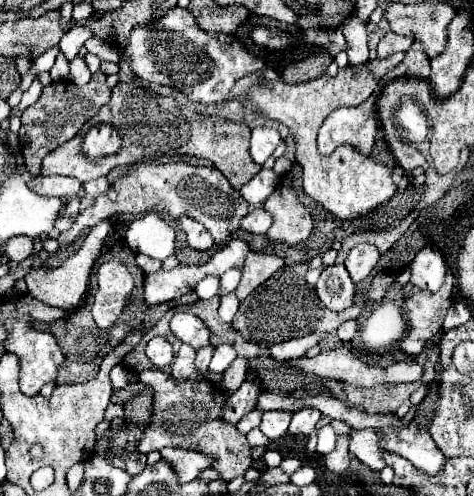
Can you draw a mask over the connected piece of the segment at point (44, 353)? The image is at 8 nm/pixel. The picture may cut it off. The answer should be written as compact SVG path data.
M29 316L4 321L6 329L4 347L6 351L14 353L20 359L20 391L24 391L24 395L38 395L42 385L54 383L58 367L64 361L64 359L54 359L54 337L46 331L36 331L33 327L34 322Z

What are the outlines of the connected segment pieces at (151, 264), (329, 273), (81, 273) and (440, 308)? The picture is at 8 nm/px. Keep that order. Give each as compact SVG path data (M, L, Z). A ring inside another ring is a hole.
M136 255L138 257L138 267L144 271L144 275L150 275L150 273L156 273L160 267L162 267L162 263L160 261L156 261L156 259L152 259L152 257L148 257L148 255Z
M344 265L324 267L318 277L316 291L318 291L320 301L330 311L344 311L354 305L356 285L352 283Z
M100 221L96 227L92 227L92 237L88 235L84 239L84 245L80 247L78 253L74 253L72 257L68 257L68 261L64 261L58 269L46 269L46 267L40 267L40 269L30 269L28 275L24 277L26 279L26 285L28 285L28 293L36 299L40 299L42 303L46 305L52 305L52 307L60 307L64 311L72 311L80 305L80 301L84 299L86 295L86 289L88 289L88 281L90 281L90 273L92 273L92 267L94 267L94 261L102 249L102 243L106 239L110 231L110 221Z
M448 273L442 289L438 293L414 293L406 299L404 311L408 315L408 337L402 339L400 349L406 355L418 357L424 349L424 345L442 329L444 315L452 303L452 291L454 291L454 275Z

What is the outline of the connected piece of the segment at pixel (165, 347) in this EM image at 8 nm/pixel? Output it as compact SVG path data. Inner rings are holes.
M150 341L146 345L146 355L148 359L158 367L158 369L164 369L172 363L172 357L174 357L174 351L172 351L172 345L168 341Z

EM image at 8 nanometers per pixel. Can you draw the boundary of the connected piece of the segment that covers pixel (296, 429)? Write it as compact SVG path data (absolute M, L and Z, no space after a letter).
M300 409L292 415L292 435L310 435L312 429L316 429L318 421L322 419L322 413L318 409Z

